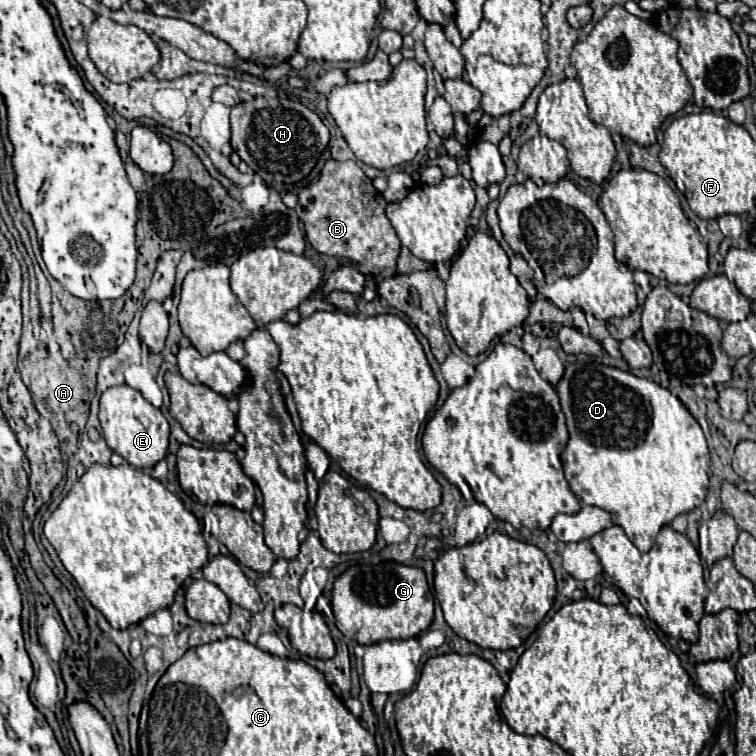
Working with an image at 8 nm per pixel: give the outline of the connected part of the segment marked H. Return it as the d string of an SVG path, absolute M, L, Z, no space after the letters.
M284 95L282 97L254 97L248 103L240 103L240 105L232 107L230 123L232 123L232 147L234 147L234 151L242 157L242 161L248 163L248 167L256 175L260 175L270 185L274 185L274 183L290 185L290 183L304 179L312 171L312 167L316 165L320 153L326 149L328 139L330 139L326 125L320 121L320 117L314 111L310 111L300 101L292 101Z

